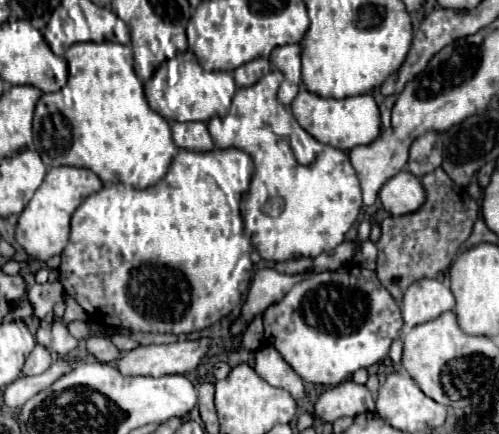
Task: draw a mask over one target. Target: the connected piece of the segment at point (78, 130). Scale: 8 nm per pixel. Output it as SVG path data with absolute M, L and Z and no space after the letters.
M112 41L74 43L64 57L68 63L67 84L60 91L43 94L34 113L34 149L40 151L44 163L50 167L88 167L104 183L128 183L136 189L156 185L166 175L178 147L172 141L168 121L146 103L142 81L134 73L132 47Z

